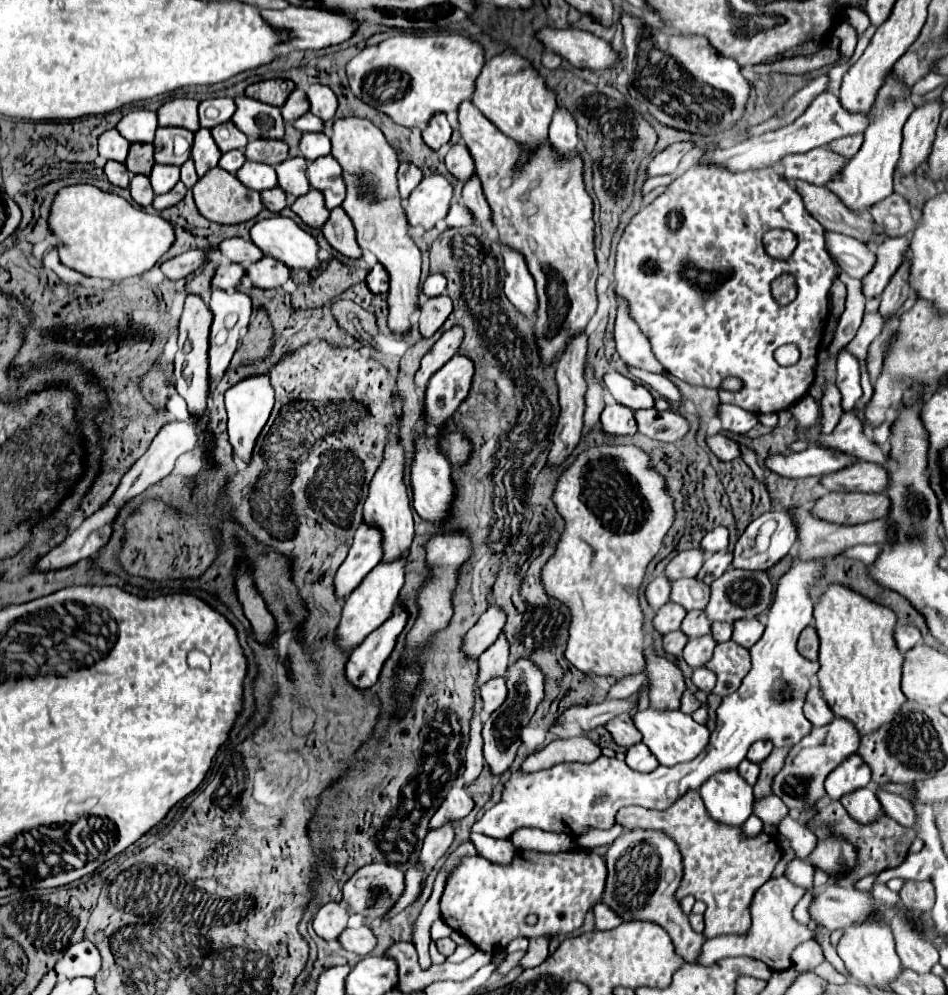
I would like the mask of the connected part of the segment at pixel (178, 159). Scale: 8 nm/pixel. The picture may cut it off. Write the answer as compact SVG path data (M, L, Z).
M159 128L155 136L155 162L157 164L175 164L181 166L189 156L175 156L173 152L173 138L175 136L185 136L189 142L193 142L193 132L185 128Z

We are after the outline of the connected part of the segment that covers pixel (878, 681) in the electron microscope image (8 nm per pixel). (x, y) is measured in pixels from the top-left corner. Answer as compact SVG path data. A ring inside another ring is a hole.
M831 584L815 606L815 630L819 634L819 688L837 718L855 722L859 736L891 722L907 700L901 692L903 656L895 648L895 614L845 586Z

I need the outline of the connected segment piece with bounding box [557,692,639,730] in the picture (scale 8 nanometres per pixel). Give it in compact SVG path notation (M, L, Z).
M639 692L625 700L605 700L601 704L591 704L591 706L575 706L565 710L559 718L557 724L565 722L579 722L583 730L593 730L597 726L605 726L611 718L621 716L631 712L639 704Z

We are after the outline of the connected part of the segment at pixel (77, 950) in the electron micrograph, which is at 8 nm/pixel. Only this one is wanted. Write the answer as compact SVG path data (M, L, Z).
M89 940L75 942L65 950L65 956L57 962L55 970L61 978L95 976L101 970L101 954Z

